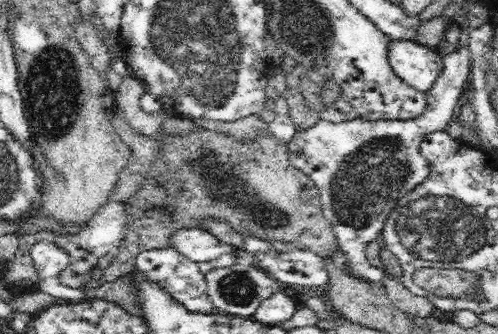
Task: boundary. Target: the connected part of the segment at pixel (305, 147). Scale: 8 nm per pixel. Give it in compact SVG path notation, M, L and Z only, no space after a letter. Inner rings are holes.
M464 17L460 26L460 39L456 50L443 55L444 69L433 83L433 86L425 93L427 97L426 109L414 119L407 120L378 120L366 121L363 117L356 117L342 123L332 123L324 119L318 119L308 129L297 130L289 143L290 164L302 170L315 183L319 191L319 200L326 221L336 236L337 244L343 255L341 260L348 272L362 280L381 283L385 277L383 272L374 269L367 261L364 251L366 246L375 241L380 235L383 223L389 216L391 209L402 197L411 192L418 184L421 184L430 173L430 166L426 158L420 153L421 141L435 131L442 131L452 120L454 107L460 99L462 92L468 87L471 57L467 46L471 28Z

